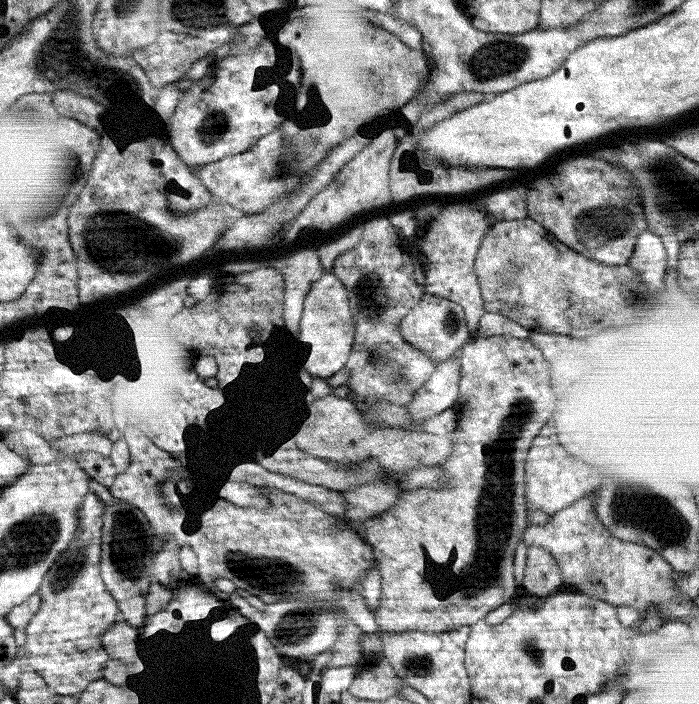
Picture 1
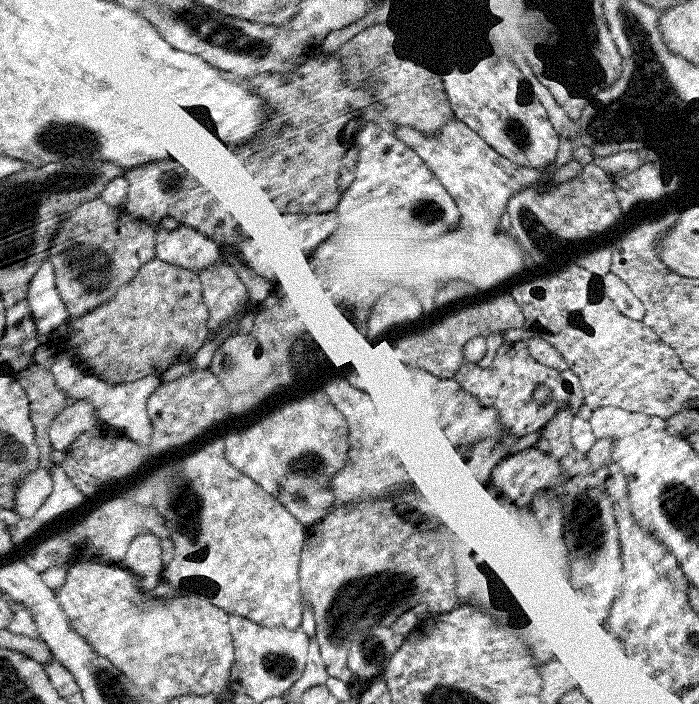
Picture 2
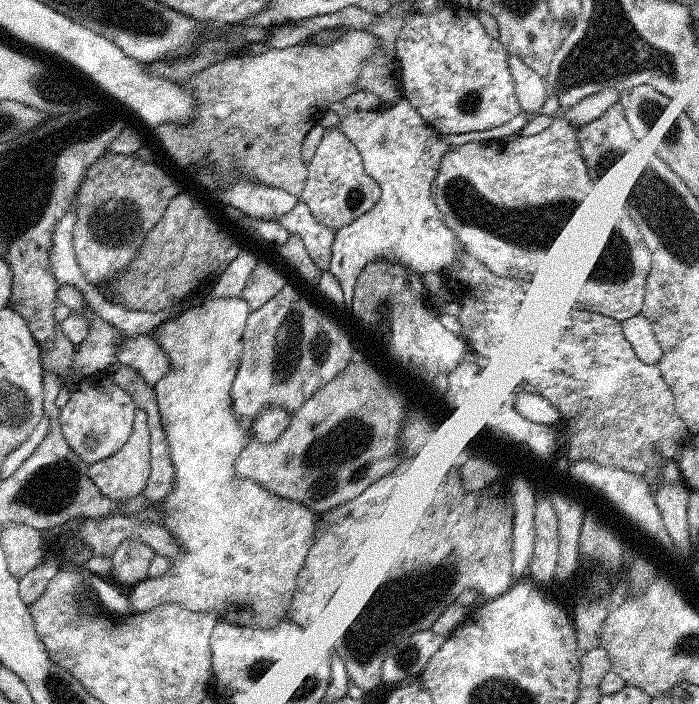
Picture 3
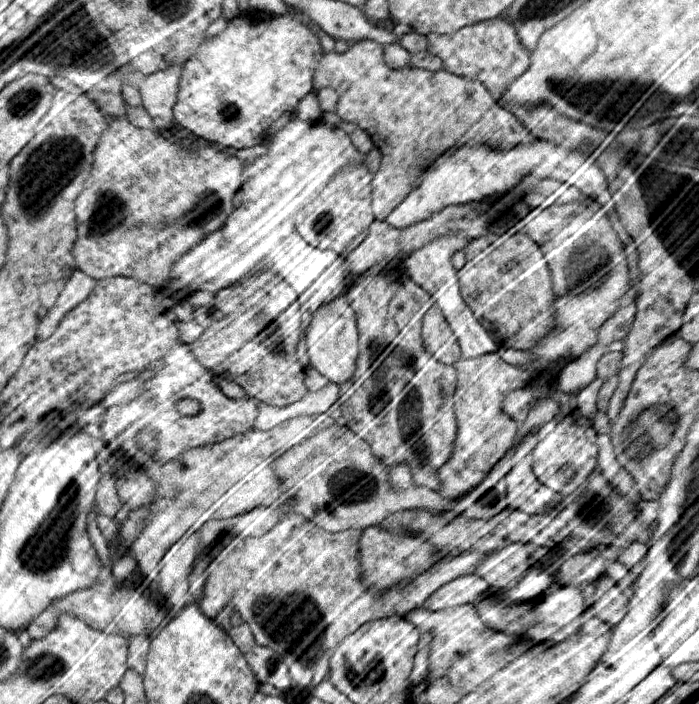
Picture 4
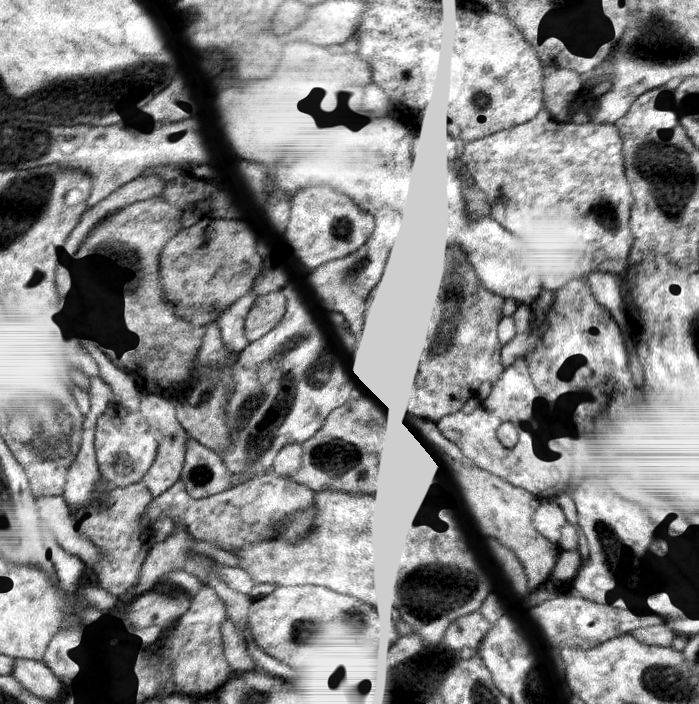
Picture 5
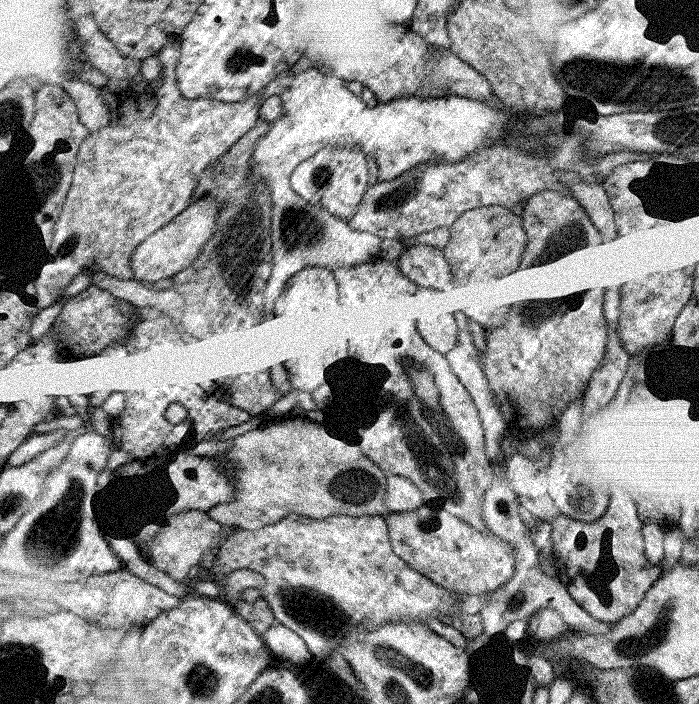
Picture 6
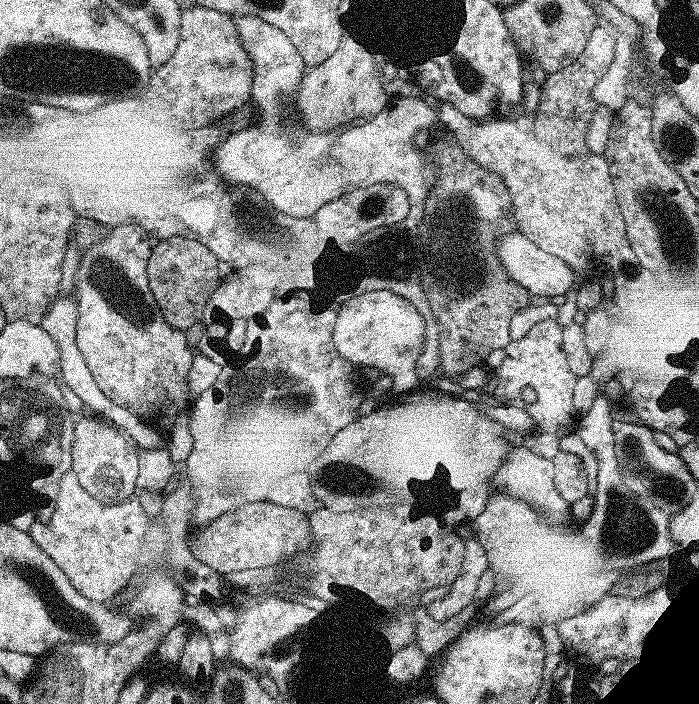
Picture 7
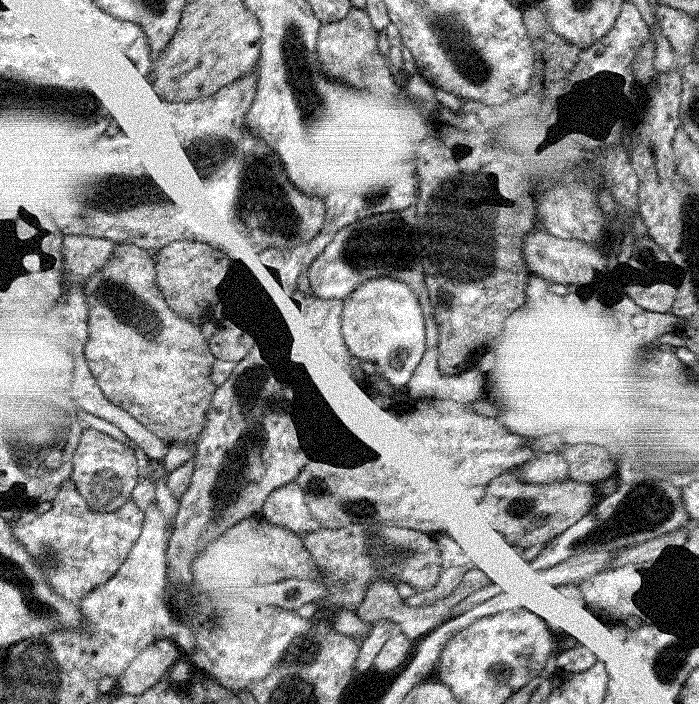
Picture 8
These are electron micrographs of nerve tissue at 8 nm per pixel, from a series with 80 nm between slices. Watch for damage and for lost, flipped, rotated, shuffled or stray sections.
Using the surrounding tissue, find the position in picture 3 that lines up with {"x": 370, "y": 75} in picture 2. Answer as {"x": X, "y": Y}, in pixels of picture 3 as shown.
{"x": 328, "y": 68}

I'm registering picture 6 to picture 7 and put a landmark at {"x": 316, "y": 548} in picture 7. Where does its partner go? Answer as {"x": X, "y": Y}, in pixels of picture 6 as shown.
{"x": 379, "y": 556}

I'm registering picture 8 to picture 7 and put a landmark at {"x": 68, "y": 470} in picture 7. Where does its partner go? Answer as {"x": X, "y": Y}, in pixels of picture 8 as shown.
{"x": 67, "y": 474}

